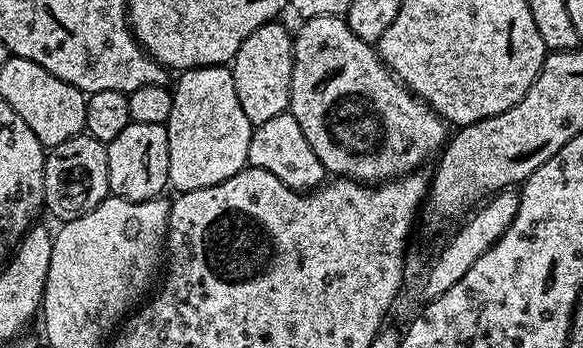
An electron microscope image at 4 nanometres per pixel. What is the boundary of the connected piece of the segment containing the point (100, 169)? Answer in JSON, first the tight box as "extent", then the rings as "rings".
{"extent":[43,134,109,222],"rings":[[[80,134],[61,142],[46,153],[43,161],[43,202],[59,222],[76,220],[106,200],[109,186],[109,158],[107,145],[97,138]]]}

